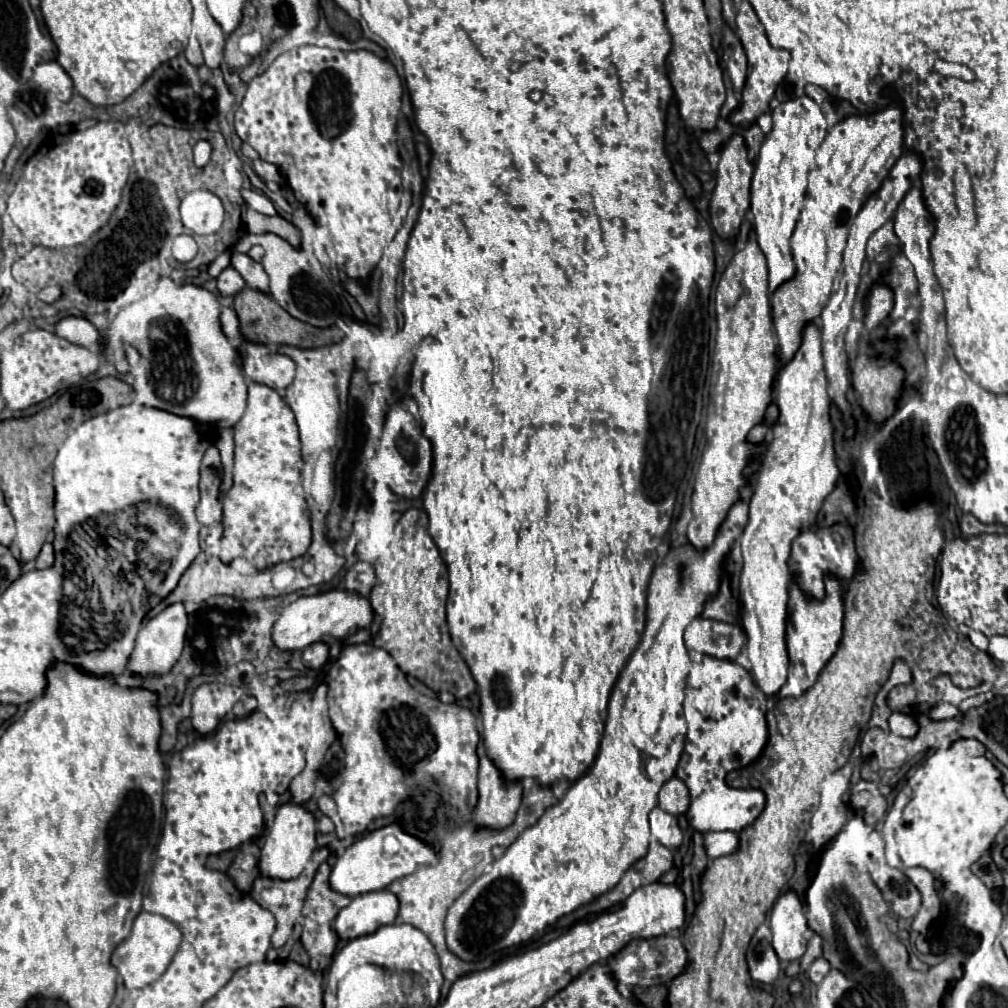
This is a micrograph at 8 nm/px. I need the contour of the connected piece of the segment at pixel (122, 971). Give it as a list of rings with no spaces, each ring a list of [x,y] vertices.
[[[140,912],[132,924],[130,936],[124,938],[112,954],[112,964],[118,970],[120,982],[132,990],[132,988],[144,988],[152,982],[156,982],[166,968],[172,962],[174,952],[178,950],[182,942],[182,932],[178,930],[178,926],[174,922],[170,922],[168,918],[162,918],[160,914],[150,914],[150,912]]]

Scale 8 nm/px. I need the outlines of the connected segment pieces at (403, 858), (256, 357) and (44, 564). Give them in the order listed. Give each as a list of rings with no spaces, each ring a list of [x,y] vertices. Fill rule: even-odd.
[[[390,824],[366,834],[362,840],[356,840],[352,846],[346,848],[346,852],[338,858],[338,862],[332,868],[330,888],[342,896],[354,898],[366,892],[384,890],[392,880],[412,874],[418,866],[432,866],[436,862],[438,854],[430,846],[406,834],[398,824]]]
[[[242,342],[240,352],[244,356],[244,372],[254,382],[284,390],[294,380],[296,364],[284,354],[272,354],[266,346]]]
[[[44,544],[42,550],[40,550],[40,554],[38,554],[38,558],[36,558],[36,568],[38,568],[38,570],[48,568],[48,566],[52,566],[52,562],[54,562],[52,544]]]

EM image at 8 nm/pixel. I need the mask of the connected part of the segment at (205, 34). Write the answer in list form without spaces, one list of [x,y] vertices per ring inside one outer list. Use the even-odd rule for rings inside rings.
[[[194,14],[194,34],[202,46],[204,64],[208,68],[218,68],[222,64],[222,52],[226,44],[226,36],[220,24],[210,14]]]

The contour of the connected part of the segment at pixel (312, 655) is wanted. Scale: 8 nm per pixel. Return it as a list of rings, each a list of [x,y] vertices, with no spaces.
[[[314,642],[314,646],[308,646],[302,654],[302,662],[306,668],[318,670],[326,664],[328,660],[328,646],[324,642]]]

